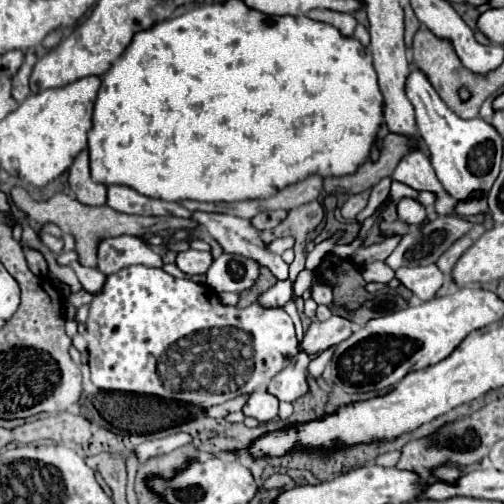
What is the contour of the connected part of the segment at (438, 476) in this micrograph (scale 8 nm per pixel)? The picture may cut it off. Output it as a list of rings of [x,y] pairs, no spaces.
[[[442,465],[442,467],[432,469],[432,481],[442,481],[442,483],[454,485],[458,479],[460,479],[460,469],[458,469],[458,467]]]

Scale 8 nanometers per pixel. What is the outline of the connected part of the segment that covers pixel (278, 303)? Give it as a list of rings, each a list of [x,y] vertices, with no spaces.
[[[278,281],[274,287],[270,287],[266,293],[262,293],[256,303],[270,309],[270,307],[282,307],[290,299],[292,299],[292,283],[290,281]]]

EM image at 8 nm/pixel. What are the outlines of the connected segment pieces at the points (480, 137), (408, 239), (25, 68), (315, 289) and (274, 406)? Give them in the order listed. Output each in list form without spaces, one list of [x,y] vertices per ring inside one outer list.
[[[412,69],[406,79],[406,97],[416,109],[416,123],[424,145],[428,147],[432,167],[444,185],[444,189],[458,201],[468,199],[474,191],[488,193],[490,185],[496,181],[500,173],[502,161],[502,137],[498,131],[482,121],[476,119],[460,119],[434,91],[432,83],[420,69]]]
[[[440,215],[434,221],[410,227],[398,247],[386,257],[386,265],[394,271],[400,267],[418,267],[436,263],[438,257],[460,237],[472,229],[472,223],[458,215]]]
[[[26,53],[24,65],[22,65],[20,71],[12,77],[12,97],[14,97],[18,103],[22,103],[22,101],[30,95],[28,77],[30,77],[30,71],[32,71],[32,67],[34,67],[34,61],[36,61],[36,55]]]
[[[312,285],[312,299],[322,305],[332,305],[332,289],[326,285]]]
[[[256,391],[248,397],[246,405],[242,407],[242,413],[246,417],[254,417],[260,423],[268,423],[278,415],[278,399],[270,393]]]

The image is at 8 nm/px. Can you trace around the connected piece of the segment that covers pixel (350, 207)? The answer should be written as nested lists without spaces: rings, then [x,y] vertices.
[[[362,191],[362,193],[358,193],[358,195],[350,195],[348,201],[346,201],[344,207],[342,207],[342,217],[344,217],[344,219],[354,219],[354,217],[366,207],[368,195],[370,195],[370,191]]]

